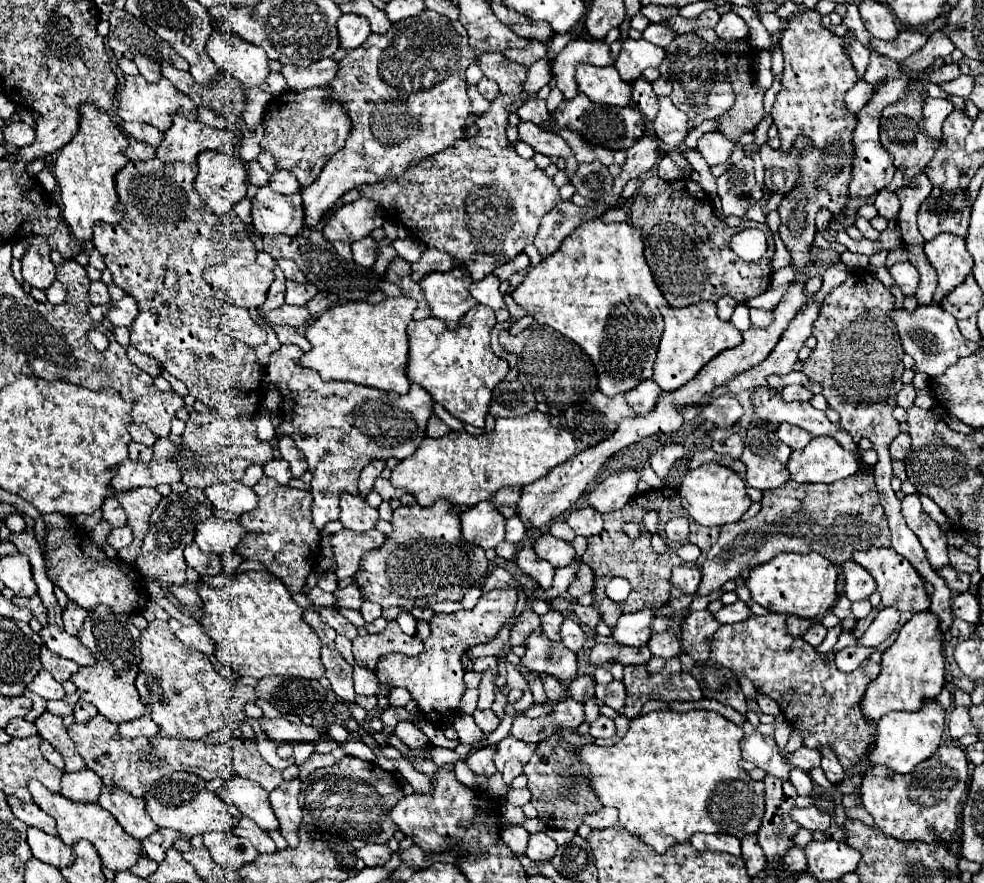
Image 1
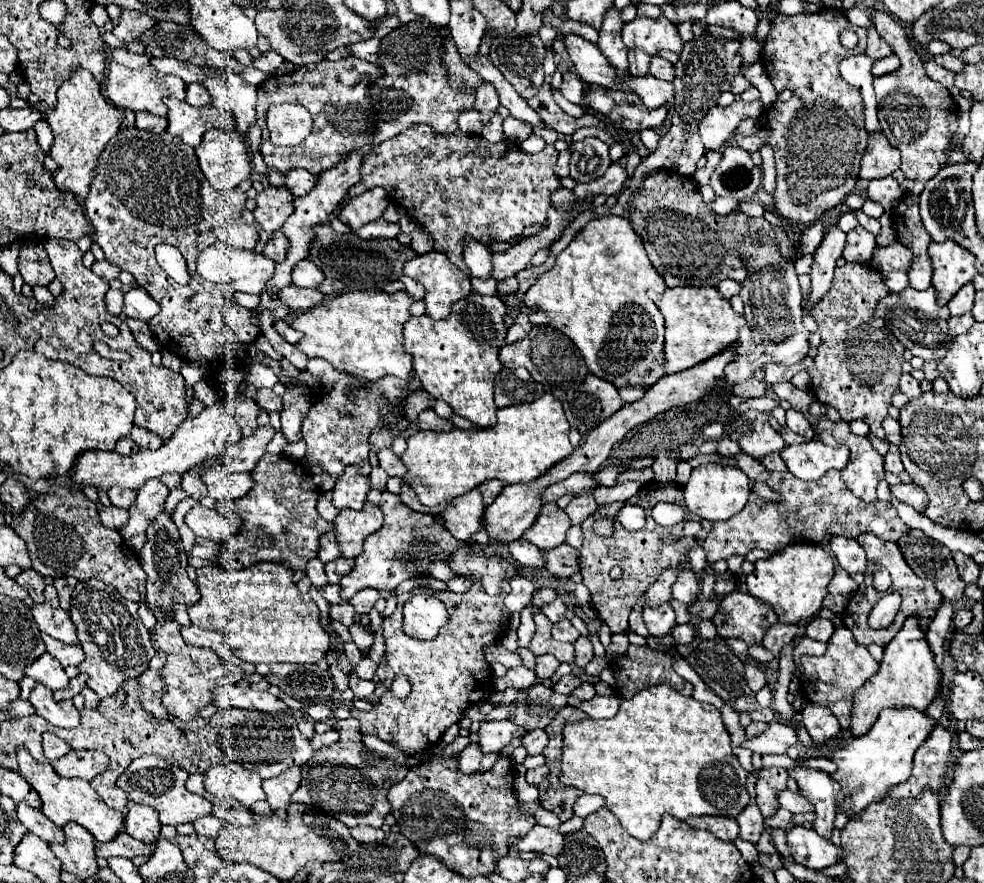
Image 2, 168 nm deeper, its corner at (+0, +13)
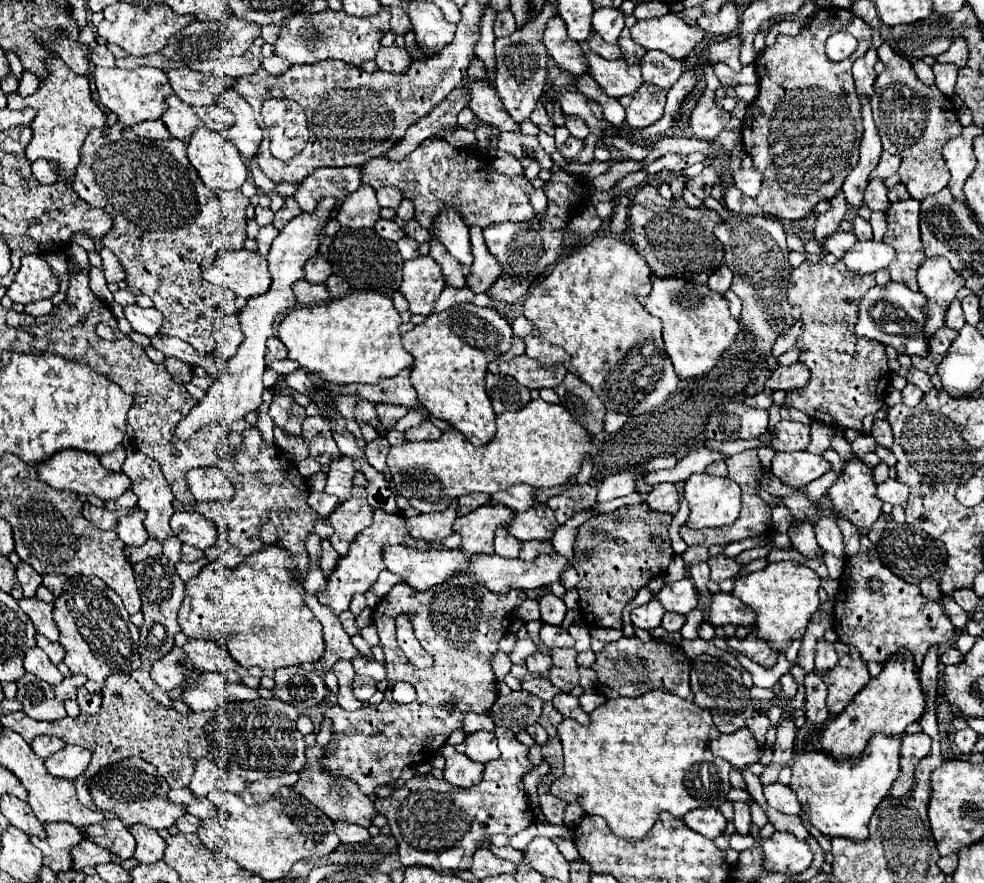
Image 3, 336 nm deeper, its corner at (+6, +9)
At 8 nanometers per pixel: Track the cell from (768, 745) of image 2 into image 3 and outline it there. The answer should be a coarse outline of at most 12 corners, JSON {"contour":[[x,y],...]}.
{"contour":[[746,727],[710,741],[710,751],[734,769],[760,761]]}

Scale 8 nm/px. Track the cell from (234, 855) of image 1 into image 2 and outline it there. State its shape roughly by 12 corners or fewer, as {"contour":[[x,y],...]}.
{"contour":[[214,815],[194,821],[196,833],[214,839],[222,821]]}

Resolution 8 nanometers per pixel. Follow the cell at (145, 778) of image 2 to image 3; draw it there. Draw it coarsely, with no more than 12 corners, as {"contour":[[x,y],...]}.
{"contour":[[140,757],[100,769],[88,785],[100,811],[130,829],[168,829],[184,805]]}

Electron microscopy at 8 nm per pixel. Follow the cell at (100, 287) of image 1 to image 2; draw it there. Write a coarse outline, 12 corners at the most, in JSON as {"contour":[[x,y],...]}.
{"contour":[[104,261],[92,265],[92,273],[104,281],[118,279],[120,267]]}

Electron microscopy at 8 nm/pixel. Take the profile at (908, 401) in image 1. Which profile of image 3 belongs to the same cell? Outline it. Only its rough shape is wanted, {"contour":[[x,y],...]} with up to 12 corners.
{"contour":[[916,385],[902,389],[902,403],[916,407],[922,391]]}

